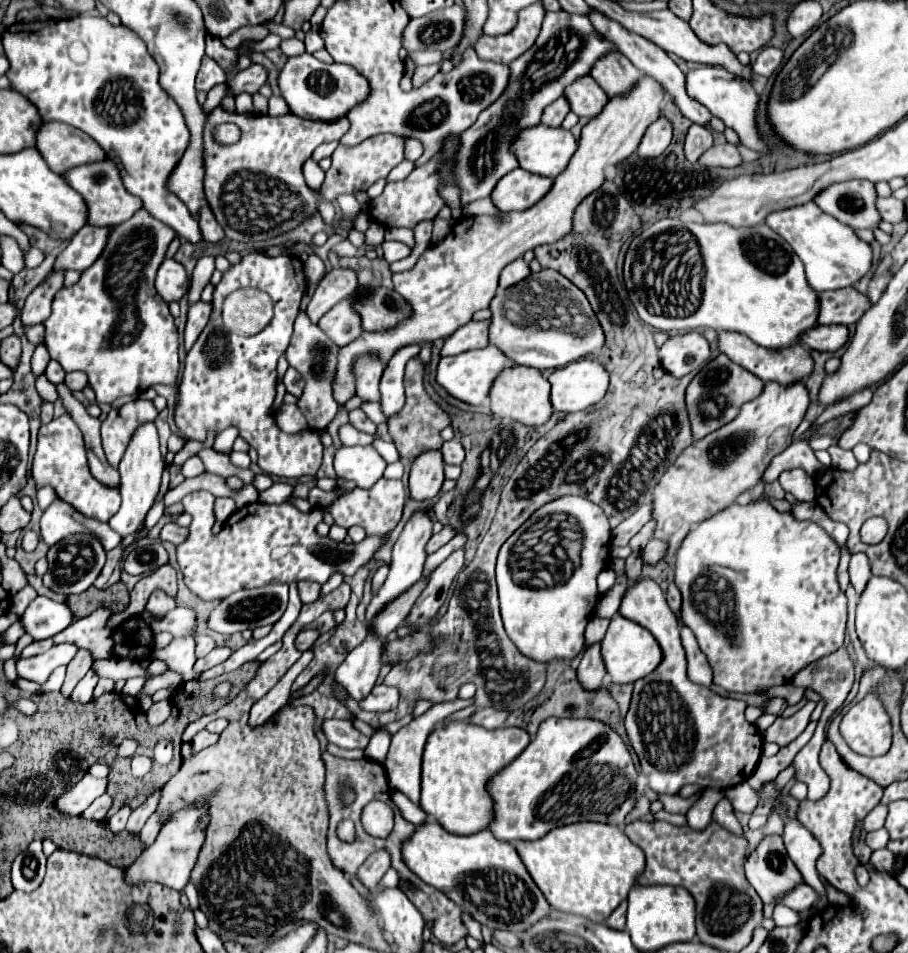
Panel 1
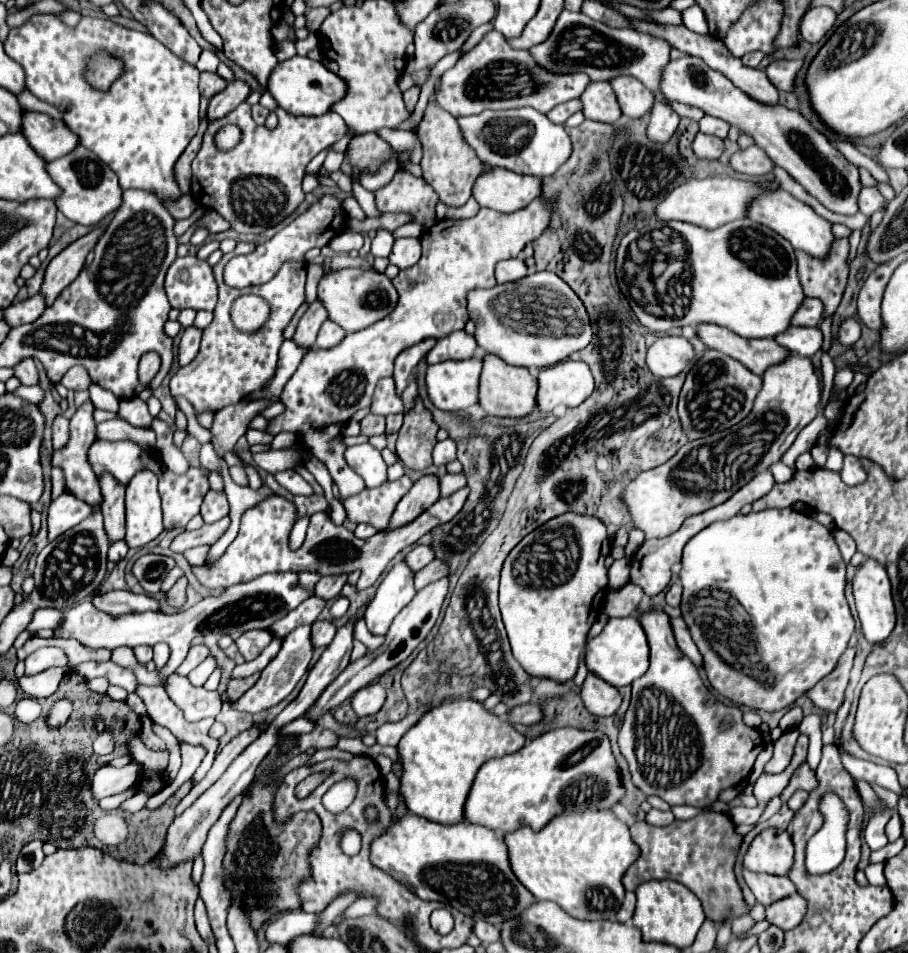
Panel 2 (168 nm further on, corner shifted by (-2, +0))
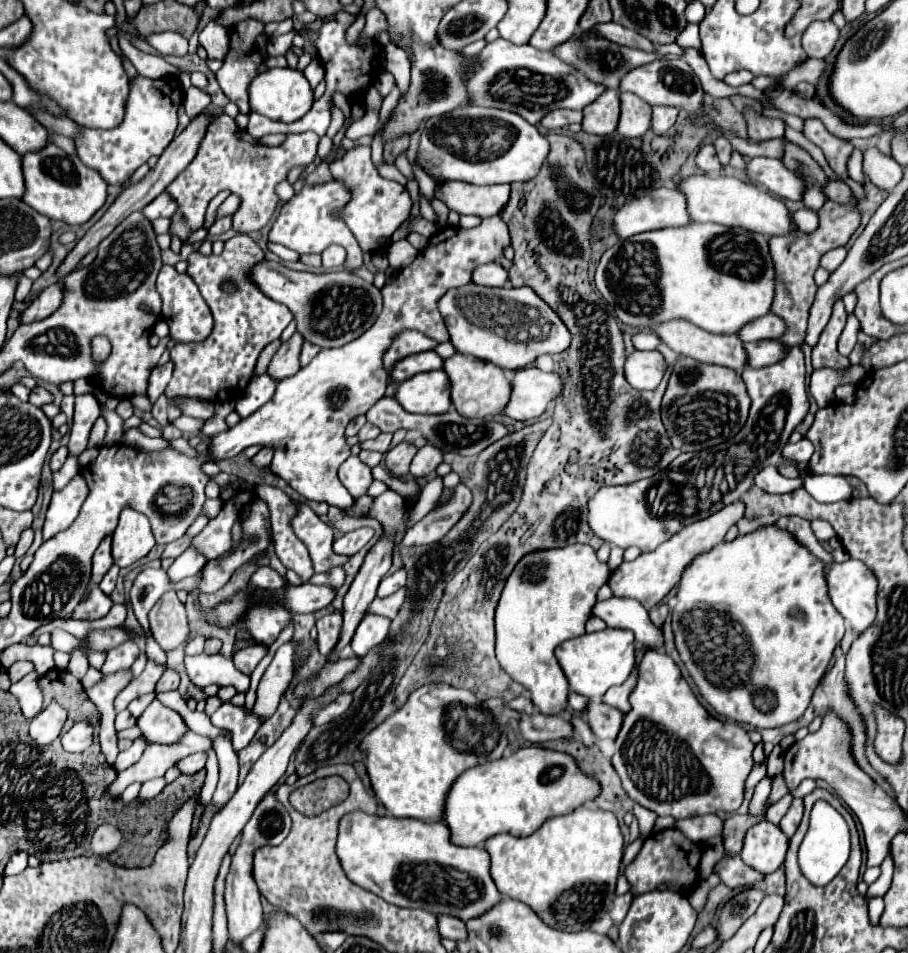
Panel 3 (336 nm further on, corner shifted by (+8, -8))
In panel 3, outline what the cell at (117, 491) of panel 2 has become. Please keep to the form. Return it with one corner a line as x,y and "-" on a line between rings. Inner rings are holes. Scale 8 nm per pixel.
104,538
102,544
98,546
98,550
94,552
94,558
92,558
92,584
100,584
100,580
110,570
110,566
112,566
110,538

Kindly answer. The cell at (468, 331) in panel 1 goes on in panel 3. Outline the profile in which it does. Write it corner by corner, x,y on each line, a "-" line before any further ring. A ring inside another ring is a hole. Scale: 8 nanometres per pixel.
428,350
428,352
420,352
420,354
414,354
414,356
406,356
402,360
398,360
398,364
394,364
394,368
390,370
390,378
392,382
402,382
414,374
420,374
420,372
430,372
430,370
440,370
444,364
444,360

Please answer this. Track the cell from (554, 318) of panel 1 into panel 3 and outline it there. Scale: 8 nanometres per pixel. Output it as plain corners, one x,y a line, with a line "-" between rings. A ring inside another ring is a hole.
464,284
444,294
442,300
438,300
438,310
446,322
450,342
458,352
492,362
504,370
520,370
540,354
564,352
570,346
568,328
528,286
488,288

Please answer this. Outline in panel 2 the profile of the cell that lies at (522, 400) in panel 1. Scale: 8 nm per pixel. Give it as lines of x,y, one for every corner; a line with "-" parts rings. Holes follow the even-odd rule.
484,354
484,368
480,376
480,406
488,416
522,418
536,408
536,388
538,380
526,368
510,366
494,354

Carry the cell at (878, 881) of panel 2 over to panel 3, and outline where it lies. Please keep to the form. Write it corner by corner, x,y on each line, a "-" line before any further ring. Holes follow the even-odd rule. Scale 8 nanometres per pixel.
872,898
870,904
868,904
868,910
870,910
870,922
874,926
878,926
880,916
882,916
882,910
884,910
884,902
880,898

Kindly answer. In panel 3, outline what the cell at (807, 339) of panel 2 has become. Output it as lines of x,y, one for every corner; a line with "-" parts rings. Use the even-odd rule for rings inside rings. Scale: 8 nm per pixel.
762,340
762,342
748,342
744,344
748,356
750,356
750,368
764,368
772,366
786,354
786,346
782,346
778,340

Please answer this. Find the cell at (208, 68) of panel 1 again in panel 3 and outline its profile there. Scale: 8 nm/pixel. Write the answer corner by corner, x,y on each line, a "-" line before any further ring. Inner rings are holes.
194,86
188,88
188,92
184,96
184,108
186,108
186,114
190,120
200,116
208,108
208,104
210,104
210,96
204,90
194,88

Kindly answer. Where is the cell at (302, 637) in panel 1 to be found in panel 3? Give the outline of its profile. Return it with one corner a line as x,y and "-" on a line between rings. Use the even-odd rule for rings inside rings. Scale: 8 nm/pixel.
340,612
326,614
316,622
316,626
318,626
318,638
316,638
318,650
322,656
328,656
338,644
338,636
342,628
342,614

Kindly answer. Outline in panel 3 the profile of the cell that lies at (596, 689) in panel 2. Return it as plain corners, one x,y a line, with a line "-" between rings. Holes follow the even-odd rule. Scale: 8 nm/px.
590,702
588,704
588,710
586,710
586,722
590,724
592,732
604,740
604,738
610,738
610,740
616,740
618,736
618,728
622,726
622,712
618,712
616,708
610,708
608,704
594,704

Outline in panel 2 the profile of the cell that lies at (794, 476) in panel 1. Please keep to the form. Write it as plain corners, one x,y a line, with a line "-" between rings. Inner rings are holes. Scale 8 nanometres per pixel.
776,462
776,464
772,464
770,466
770,470
772,470
772,474
774,474
774,478
776,478
776,482
788,482
790,478
792,478
792,468
788,468
786,464
782,464
782,462

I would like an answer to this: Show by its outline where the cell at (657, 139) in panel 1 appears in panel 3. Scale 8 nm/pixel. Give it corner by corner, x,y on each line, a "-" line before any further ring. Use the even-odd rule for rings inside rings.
656,106
652,112
652,130
656,134
664,134
668,128
674,126
678,118
678,110
670,106

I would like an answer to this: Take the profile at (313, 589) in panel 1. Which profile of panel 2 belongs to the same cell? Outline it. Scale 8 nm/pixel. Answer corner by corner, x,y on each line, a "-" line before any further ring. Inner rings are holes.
322,576
316,584
314,594
322,600
330,600
330,598
336,598
340,594
344,584
346,584
346,576

